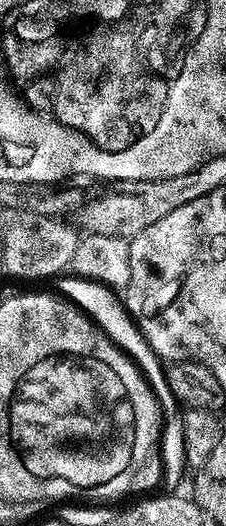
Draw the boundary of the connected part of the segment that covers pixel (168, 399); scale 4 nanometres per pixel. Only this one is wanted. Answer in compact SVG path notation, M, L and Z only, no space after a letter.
M62 275L56 280L55 290L73 303L83 314L105 333L112 342L137 364L142 375L145 376L150 390L154 392L155 398L164 404L164 422L160 431L158 447L162 449L162 465L164 467L164 483L169 490L174 490L176 485L186 476L186 458L184 457L184 425L181 419L182 409L179 403L172 399L171 389L165 375L163 362L155 354L154 350L147 344L146 339L139 330L137 323L131 318L123 300L113 289L104 286L102 283L92 282L90 279L80 278L75 275Z

